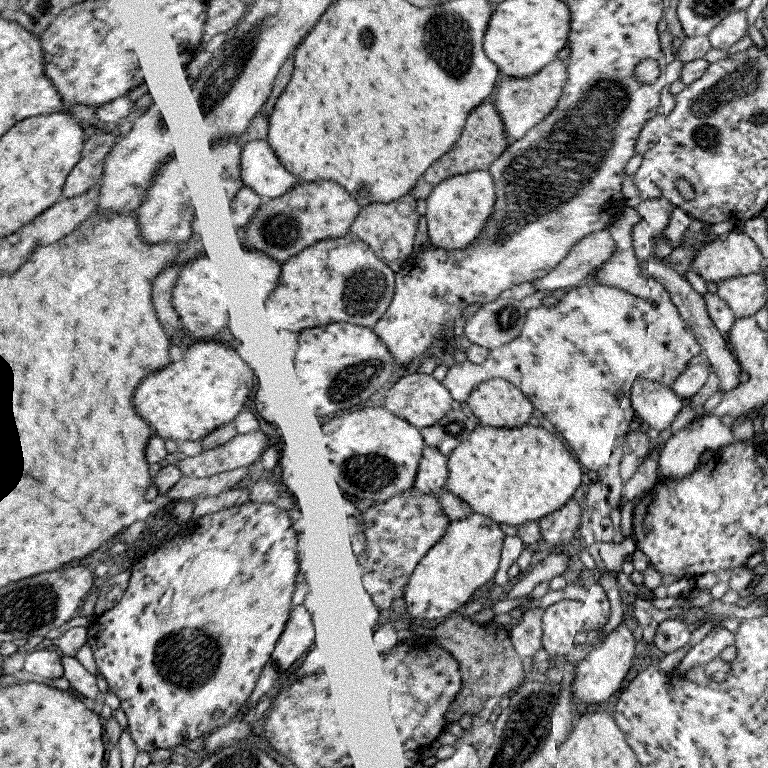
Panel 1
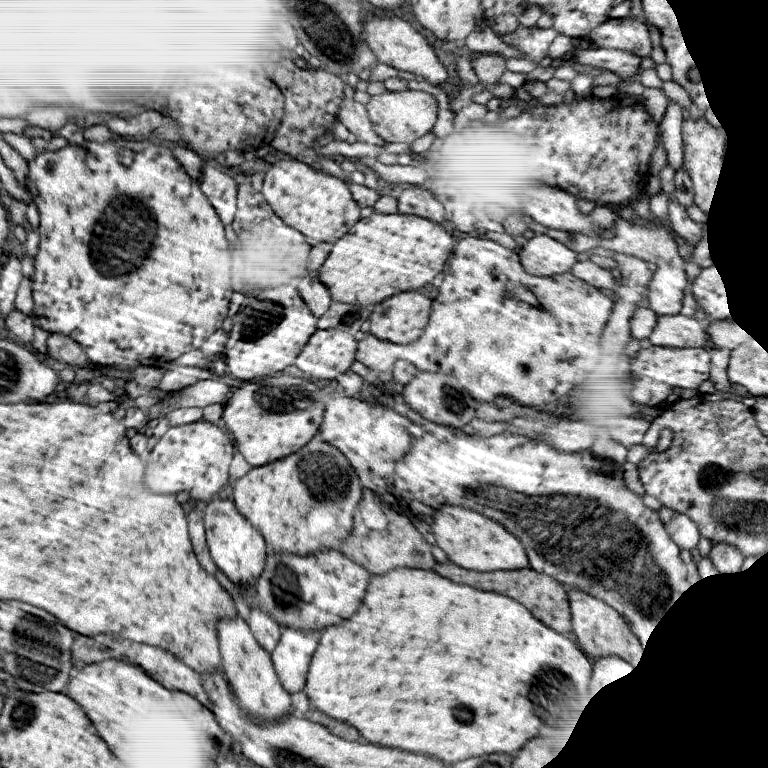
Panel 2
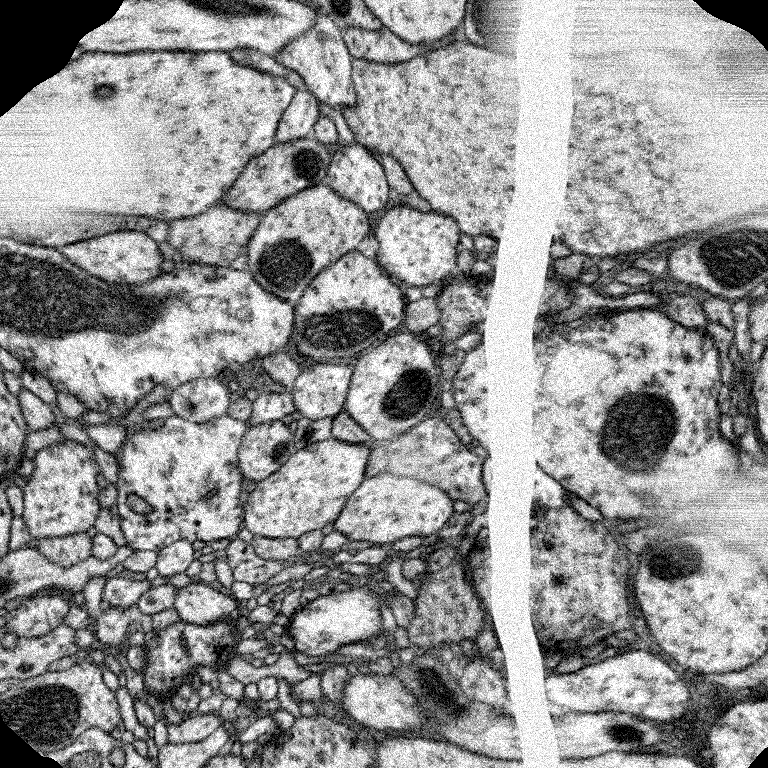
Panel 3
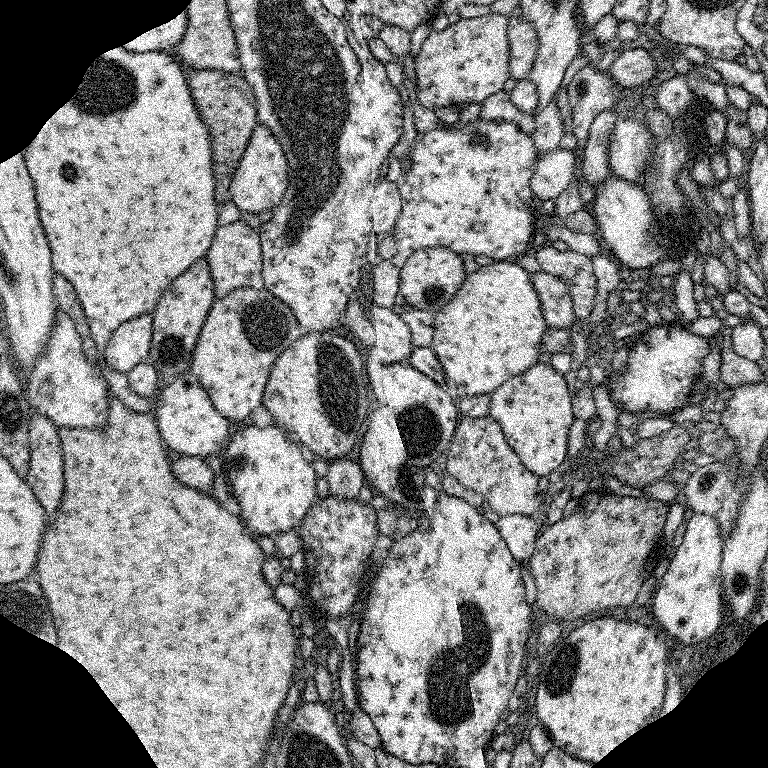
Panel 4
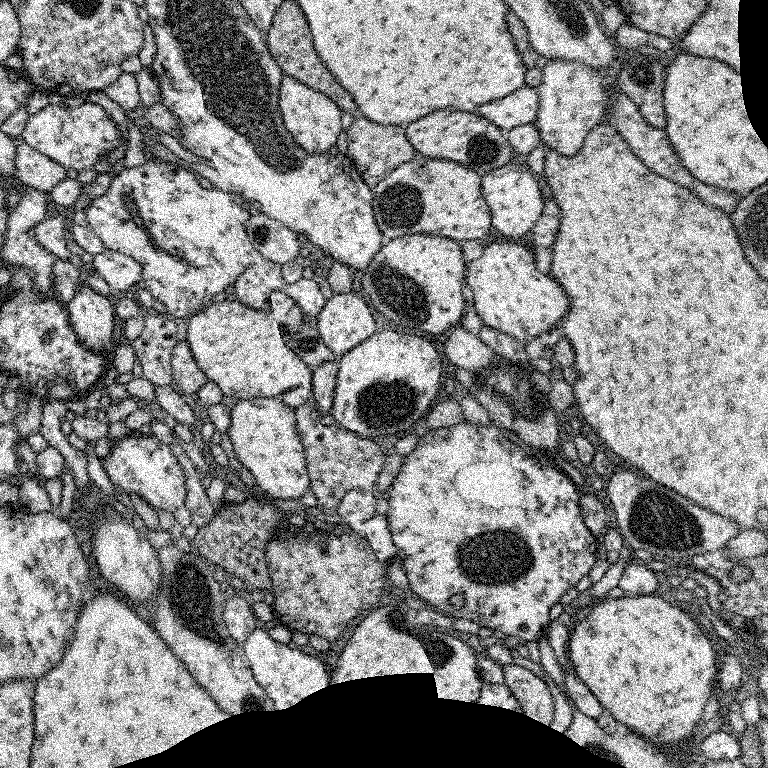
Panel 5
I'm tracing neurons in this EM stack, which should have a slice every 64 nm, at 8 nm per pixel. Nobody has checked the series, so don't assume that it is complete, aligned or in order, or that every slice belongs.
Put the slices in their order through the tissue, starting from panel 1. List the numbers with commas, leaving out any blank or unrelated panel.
1, 2, 5, 3, 4

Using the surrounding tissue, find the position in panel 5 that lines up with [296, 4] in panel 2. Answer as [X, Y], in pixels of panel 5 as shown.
[217, 636]

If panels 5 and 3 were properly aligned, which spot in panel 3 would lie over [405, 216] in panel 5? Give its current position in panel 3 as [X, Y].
[297, 268]

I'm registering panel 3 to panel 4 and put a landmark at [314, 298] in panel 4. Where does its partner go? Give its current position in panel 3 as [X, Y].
[254, 321]

